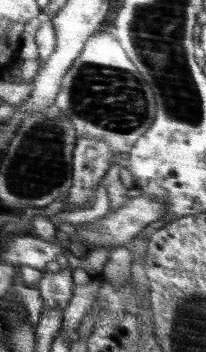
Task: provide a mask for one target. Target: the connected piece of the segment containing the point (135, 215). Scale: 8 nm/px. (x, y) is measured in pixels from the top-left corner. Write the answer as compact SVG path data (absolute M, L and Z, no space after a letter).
M144 195L133 197L120 210L97 219L96 224L85 223L85 228L78 228L76 231L79 241L88 248L90 242L100 247L106 247L110 243L124 246L148 224L162 219L168 206L156 198Z

